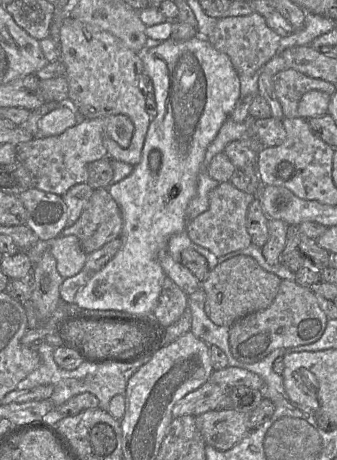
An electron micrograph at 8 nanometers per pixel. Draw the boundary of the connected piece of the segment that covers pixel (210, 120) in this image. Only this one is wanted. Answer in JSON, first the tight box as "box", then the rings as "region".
{"box":[73,35,240,323],"region":[[[200,35],[182,42],[169,38],[146,48],[142,52],[142,64],[144,73],[154,86],[157,114],[148,127],[140,162],[134,166],[130,175],[107,188],[121,211],[123,226],[120,237],[123,245],[76,293],[73,303],[89,310],[123,311],[143,321],[155,323],[152,314],[166,277],[160,260],[168,252],[171,236],[186,231],[186,210],[197,194],[198,175],[206,150],[235,108],[240,97],[240,81],[229,57]]]}

